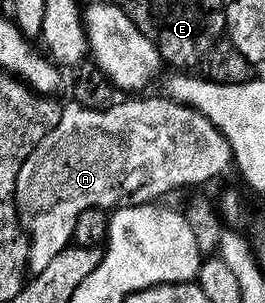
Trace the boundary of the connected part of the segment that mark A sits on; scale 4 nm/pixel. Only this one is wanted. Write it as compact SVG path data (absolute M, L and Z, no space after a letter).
M168 96L149 97L146 101L137 101L141 99L129 99L133 101L125 101L114 103L107 109L83 109L76 103L69 103L62 108L61 118L59 119L59 127L55 127L43 139L43 143L39 143L39 147L35 147L35 151L23 163L23 167L19 171L19 179L17 180L17 212L19 220L31 242L29 246L29 269L34 274L47 271L47 267L51 264L51 259L55 259L55 255L59 255L64 249L70 248L73 240L73 232L75 231L75 222L79 220L79 215L83 215L83 211L88 209L103 209L106 211L116 210L118 207L124 206L126 203L131 205L143 205L146 203L156 202L158 199L165 199L168 193L173 193L176 189L185 189L188 185L197 185L193 187L205 187L208 181L216 179L220 173L225 173L234 164L233 149L227 143L227 139L215 127L215 123L211 123L211 119L207 119L198 109L193 109L189 105L180 105L178 101L169 100Z

